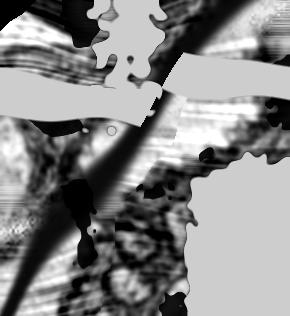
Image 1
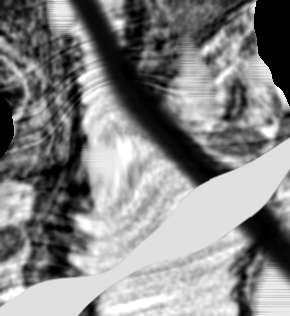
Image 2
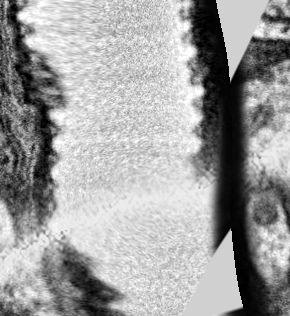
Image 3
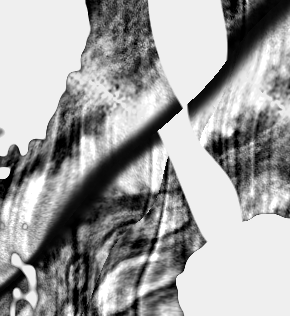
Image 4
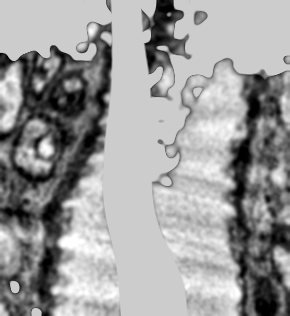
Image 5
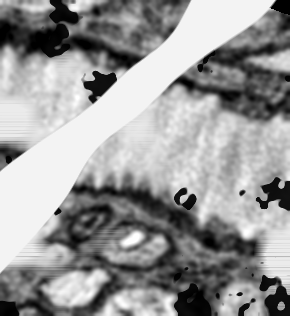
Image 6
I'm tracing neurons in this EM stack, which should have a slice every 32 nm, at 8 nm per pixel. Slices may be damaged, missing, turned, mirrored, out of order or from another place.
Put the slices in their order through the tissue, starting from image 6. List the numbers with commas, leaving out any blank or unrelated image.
6, 5, 4, 3, 2, 1

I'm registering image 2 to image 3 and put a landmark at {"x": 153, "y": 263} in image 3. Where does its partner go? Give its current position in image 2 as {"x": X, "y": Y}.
{"x": 172, "y": 288}

